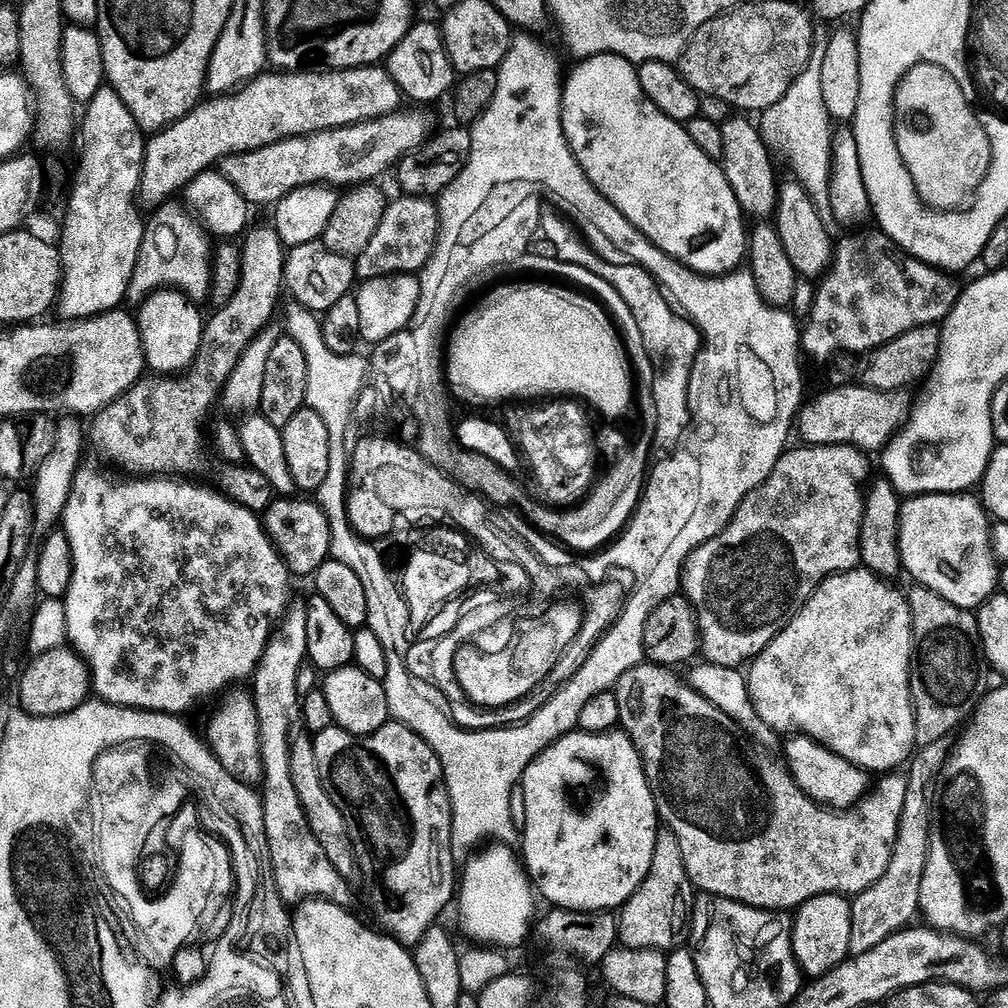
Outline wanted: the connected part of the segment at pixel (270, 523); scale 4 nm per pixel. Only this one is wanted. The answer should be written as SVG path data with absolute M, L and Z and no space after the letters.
M276 498L268 508L266 516L266 531L272 537L281 555L288 563L288 570L293 577L315 577L321 568L333 555L331 522L327 513L312 498Z

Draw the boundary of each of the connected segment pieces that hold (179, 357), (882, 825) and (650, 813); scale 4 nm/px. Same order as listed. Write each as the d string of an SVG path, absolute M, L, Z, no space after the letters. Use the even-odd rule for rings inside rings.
M158 290L154 292L148 300L139 305L138 323L140 325L140 337L144 347L144 358L149 369L152 368L156 374L166 374L162 372L180 372L183 368L188 368L197 363L200 354L200 343L204 340L204 329L206 327L205 317L200 317L200 312L195 303L189 300L182 292L175 290Z
M884 774L879 777L880 785L873 787L855 806L844 810L844 820L836 824L832 820L832 856L786 856L786 880L782 880L782 858L784 856L764 856L768 848L752 848L754 842L724 842L708 838L706 834L696 832L690 826L678 824L670 829L676 837L678 850L686 862L686 874L692 882L693 889L700 888L709 897L721 896L724 900L733 900L751 908L767 908L769 910L795 910L810 898L819 896L843 896L855 898L868 888L875 886L890 866L892 850L899 834L899 819L902 818L903 806L906 805L908 778L904 774Z
M572 731L561 737L552 747L545 749L537 756L536 761L524 771L522 792L524 788L524 820L522 816L522 840L524 836L524 856L522 863L535 887L546 899L560 910L570 912L602 912L619 909L630 897L640 889L640 884L648 876L650 862L658 851L656 844L656 827L661 827L662 821L656 803L656 793L648 782L648 774L644 771L644 761L640 759L640 751L636 749L623 731L611 732L581 732Z

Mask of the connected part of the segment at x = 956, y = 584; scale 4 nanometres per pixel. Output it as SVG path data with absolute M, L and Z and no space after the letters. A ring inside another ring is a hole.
M972 494L913 495L900 506L900 563L917 585L936 592L954 606L976 610L997 591L998 561L992 554L990 517L981 501Z

